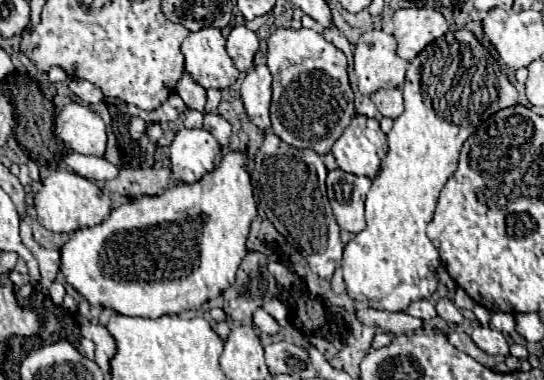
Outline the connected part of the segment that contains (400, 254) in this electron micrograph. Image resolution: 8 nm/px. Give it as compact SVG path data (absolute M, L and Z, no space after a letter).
M457 30L457 32L449 32L445 36L441 36L439 40L435 40L433 44L429 44L423 52L419 52L419 56L415 60L409 62L409 68L407 68L407 78L405 78L405 86L403 86L403 98L405 98L405 112L395 118L395 124L391 128L391 132L387 134L387 142L389 142L389 152L387 152L387 158L381 166L381 172L375 176L373 184L371 184L371 190L367 194L367 202L365 202L365 218L367 218L367 228L363 232L359 232L355 236L353 241L345 244L345 250L343 250L343 260L341 260L341 268L343 268L343 280L347 284L347 294L353 298L353 300L359 300L359 302L367 302L371 308L375 310L389 310L389 312L405 312L409 308L411 302L415 300L423 300L423 298L431 298L431 294L437 290L437 268L441 264L439 260L439 252L435 250L435 246L431 244L431 240L425 236L425 228L427 224L431 222L433 218L433 212L435 212L435 206L437 206L437 198L439 198L439 192L441 188L445 186L445 182L449 180L449 176L453 176L455 168L457 168L457 160L459 160L459 150L463 146L463 142L477 130L477 126L487 120L491 114L495 114L497 110L501 108L507 108L507 106L515 106L517 104L517 90L515 86L507 80L507 76L499 70L497 62L493 60L493 56L489 54L489 50L469 32L469 30Z

